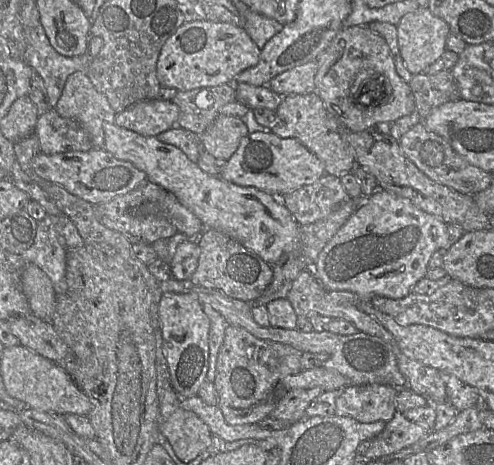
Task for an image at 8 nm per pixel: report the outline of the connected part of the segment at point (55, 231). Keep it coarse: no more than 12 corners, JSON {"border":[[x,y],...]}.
{"border":[[66,215],[37,222],[21,255],[64,293],[67,251],[85,241]]}

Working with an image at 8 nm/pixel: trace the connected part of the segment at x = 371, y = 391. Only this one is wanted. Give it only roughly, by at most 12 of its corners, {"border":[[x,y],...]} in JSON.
{"border":[[348,385],[335,415],[362,423],[389,422],[399,389]]}

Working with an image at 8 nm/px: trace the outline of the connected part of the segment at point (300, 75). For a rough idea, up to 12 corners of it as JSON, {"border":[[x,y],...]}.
{"border":[[316,60],[274,77],[280,96],[315,92]]}

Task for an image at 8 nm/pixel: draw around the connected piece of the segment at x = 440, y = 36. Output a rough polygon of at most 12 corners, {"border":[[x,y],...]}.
{"border":[[428,7],[397,25],[407,69],[422,73],[446,50],[451,30]]}

